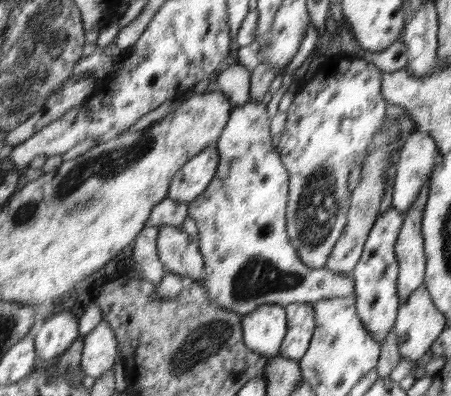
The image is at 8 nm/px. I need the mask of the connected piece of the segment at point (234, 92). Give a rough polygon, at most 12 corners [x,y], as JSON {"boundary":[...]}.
{"boundary":[[235,63],[214,83],[233,105],[250,101],[250,73]]}

